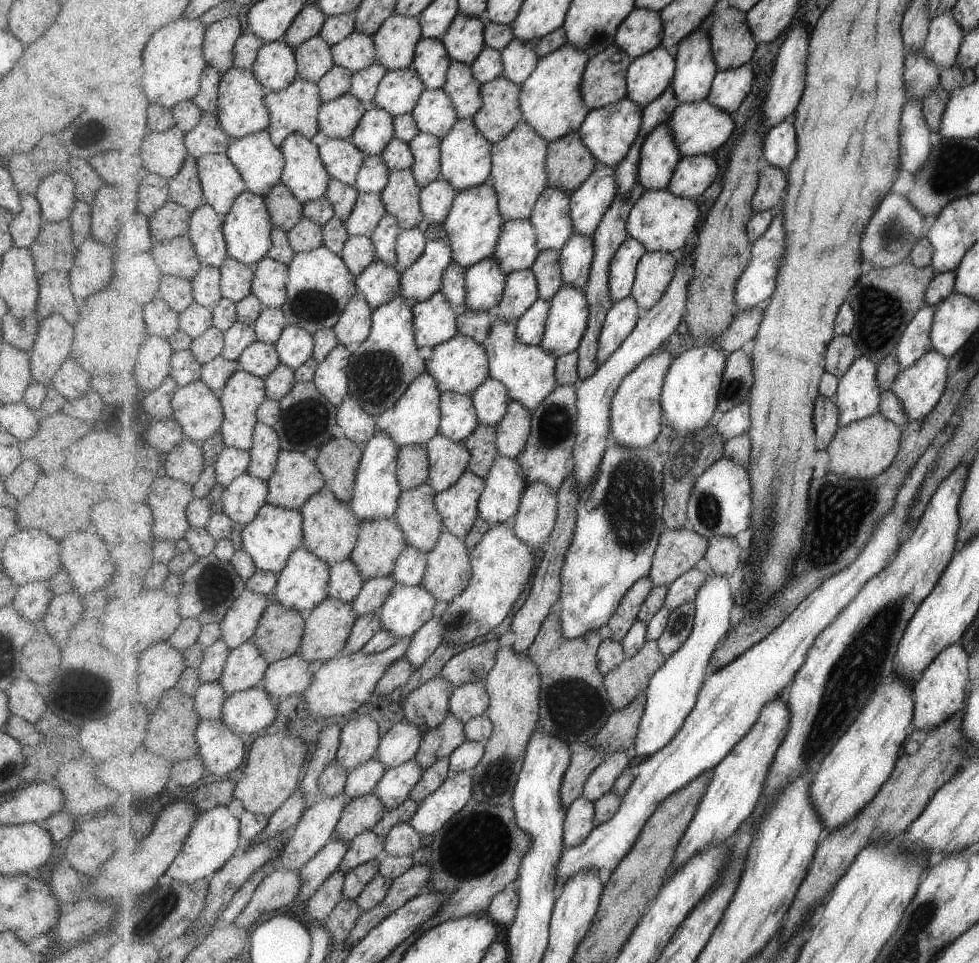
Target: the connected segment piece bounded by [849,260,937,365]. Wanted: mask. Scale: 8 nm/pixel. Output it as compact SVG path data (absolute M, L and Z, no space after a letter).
M909 260L890 269L872 269L859 279L849 300L858 314L853 336L859 343L861 356L869 357L878 365L885 357L895 354L907 327L919 310L927 305L926 294L936 275L933 266L919 268Z

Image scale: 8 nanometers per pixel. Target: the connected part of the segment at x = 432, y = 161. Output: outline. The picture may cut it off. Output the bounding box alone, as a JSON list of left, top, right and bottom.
[409,133,442,187]

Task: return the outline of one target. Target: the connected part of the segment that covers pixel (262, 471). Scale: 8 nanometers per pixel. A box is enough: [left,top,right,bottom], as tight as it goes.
[249,423,282,481]

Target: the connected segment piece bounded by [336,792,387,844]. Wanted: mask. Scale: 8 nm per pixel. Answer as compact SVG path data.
M375 793L357 797L347 804L336 828L336 835L349 843L365 831L373 831L387 812Z

